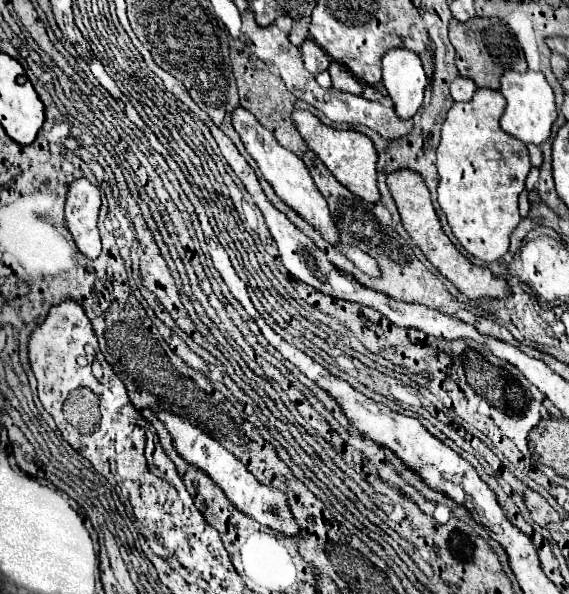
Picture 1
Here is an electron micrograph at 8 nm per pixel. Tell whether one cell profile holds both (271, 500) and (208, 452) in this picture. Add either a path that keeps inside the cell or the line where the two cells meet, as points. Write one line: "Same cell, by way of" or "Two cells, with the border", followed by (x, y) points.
Same cell, by way of (230, 479)

